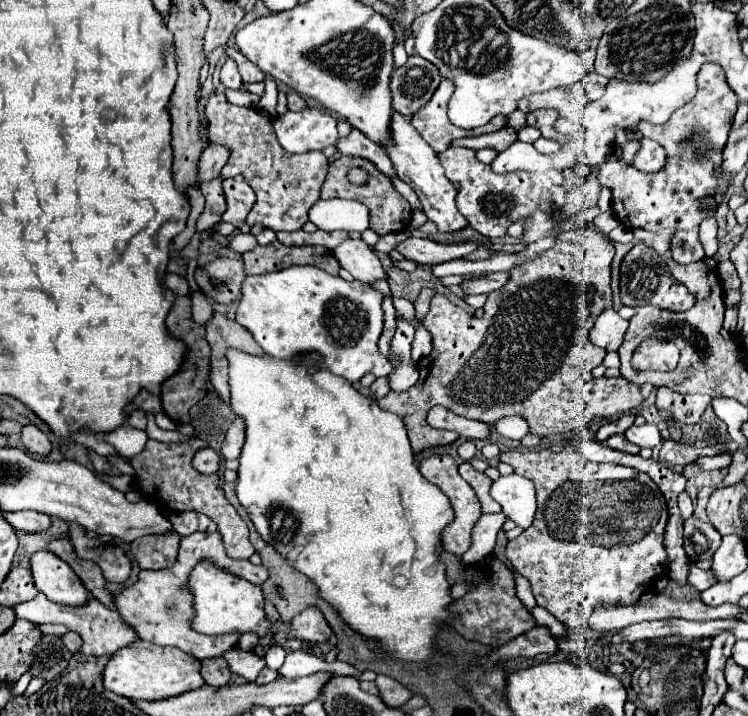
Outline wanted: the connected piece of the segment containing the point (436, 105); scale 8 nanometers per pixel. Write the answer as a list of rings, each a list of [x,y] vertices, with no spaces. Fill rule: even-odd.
[[[442,79],[440,87],[432,95],[432,99],[418,113],[414,113],[414,117],[410,119],[412,125],[420,131],[420,135],[426,139],[426,143],[436,153],[446,151],[450,147],[450,143],[456,141],[456,139],[494,133],[494,131],[500,131],[500,129],[506,127],[506,115],[494,117],[490,123],[486,123],[478,129],[460,129],[460,127],[452,125],[448,121],[448,115],[446,115],[446,103],[448,103],[452,93],[454,93],[452,81]]]

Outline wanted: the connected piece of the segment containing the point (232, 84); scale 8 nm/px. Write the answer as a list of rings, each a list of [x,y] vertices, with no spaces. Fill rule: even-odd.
[[[226,59],[226,63],[222,65],[222,71],[220,71],[220,79],[226,88],[240,88],[242,79],[234,60]]]

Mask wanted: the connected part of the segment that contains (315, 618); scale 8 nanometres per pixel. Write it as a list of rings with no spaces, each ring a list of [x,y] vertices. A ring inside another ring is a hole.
[[[318,607],[304,609],[290,623],[292,623],[292,631],[290,633],[282,633],[282,637],[274,637],[272,639],[274,645],[282,645],[290,637],[304,639],[304,641],[310,641],[310,643],[320,645],[320,643],[328,641],[330,635],[332,635],[332,629],[326,623],[326,619],[324,619],[324,615],[322,615],[322,611]]]

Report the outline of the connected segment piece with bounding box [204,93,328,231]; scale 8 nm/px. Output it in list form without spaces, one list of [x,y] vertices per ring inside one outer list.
[[[214,93],[206,101],[208,139],[224,143],[232,149],[228,163],[222,169],[222,177],[244,175],[256,193],[256,203],[248,213],[248,225],[262,223],[274,231],[298,231],[308,221],[310,207],[320,197],[320,187],[328,173],[328,159],[322,151],[306,151],[302,155],[286,153],[276,137],[274,123],[258,109],[238,107],[226,101],[224,93]]]

